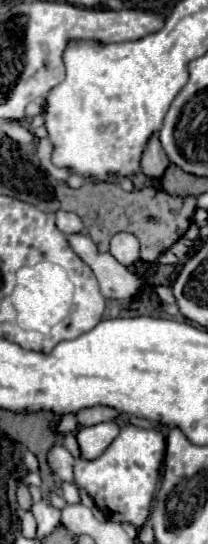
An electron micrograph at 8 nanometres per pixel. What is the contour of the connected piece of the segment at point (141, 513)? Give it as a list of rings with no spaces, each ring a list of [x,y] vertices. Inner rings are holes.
[[[124,426],[118,438],[96,460],[78,458],[74,464],[74,490],[82,488],[90,494],[94,504],[104,512],[108,520],[128,522],[140,528],[150,516],[150,496],[156,492],[158,470],[164,458],[166,440],[158,430],[146,430],[138,426]]]

